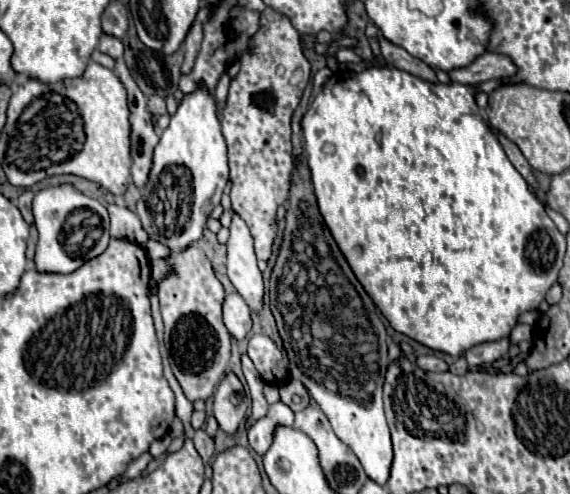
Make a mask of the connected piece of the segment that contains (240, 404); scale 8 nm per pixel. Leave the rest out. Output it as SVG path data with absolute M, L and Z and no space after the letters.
M227 373L213 395L213 413L225 433L235 433L247 411L245 391L235 373Z

